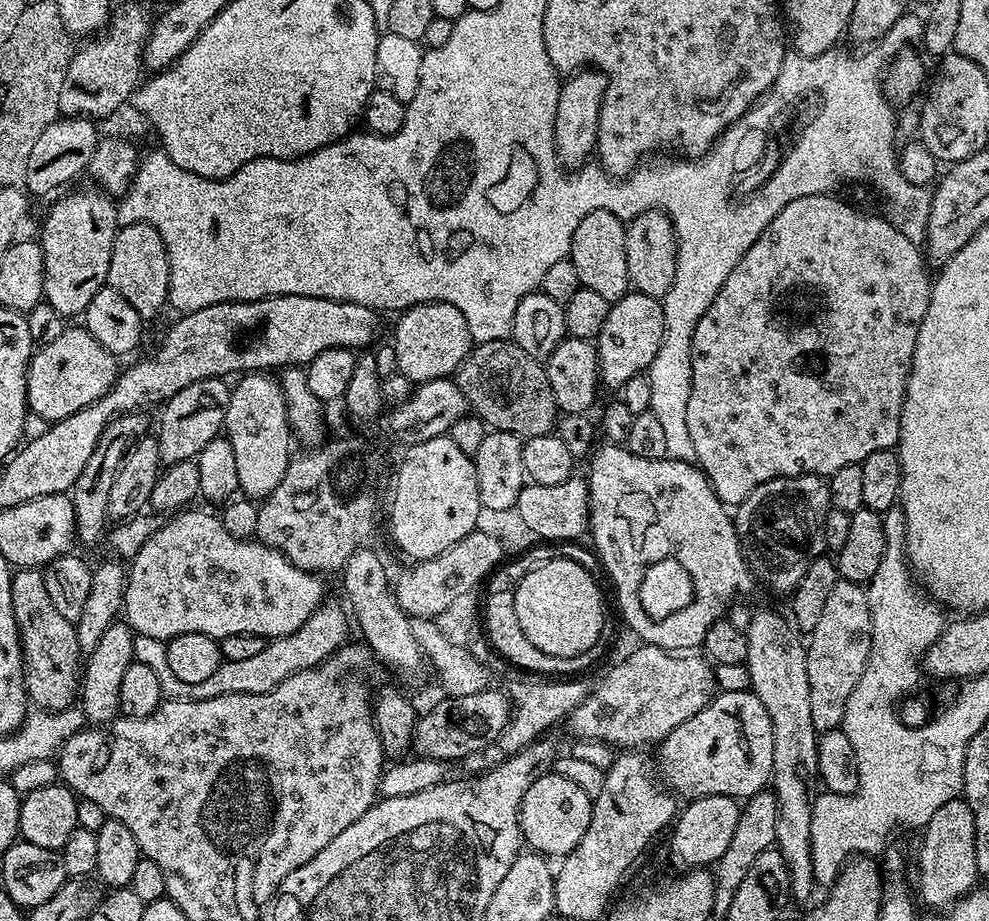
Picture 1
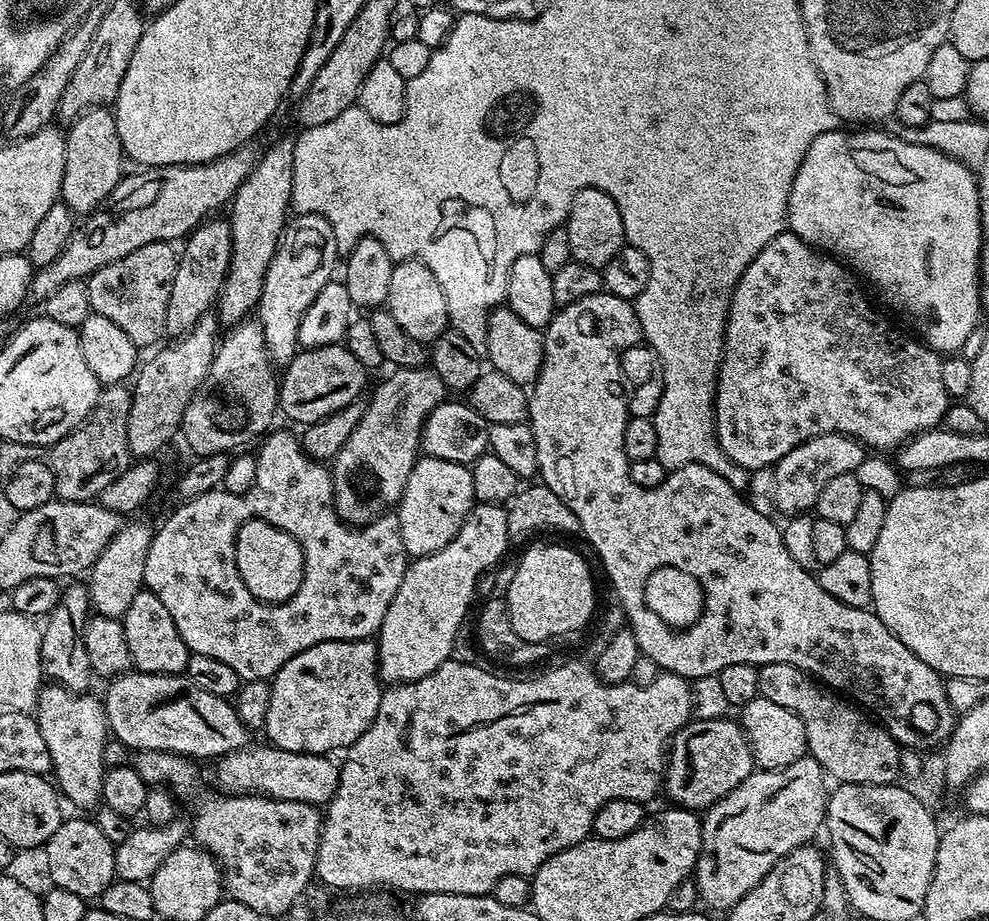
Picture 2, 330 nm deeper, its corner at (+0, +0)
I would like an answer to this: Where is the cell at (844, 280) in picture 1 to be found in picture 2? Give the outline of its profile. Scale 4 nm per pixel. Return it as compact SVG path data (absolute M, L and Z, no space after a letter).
M790 230L778 234L746 266L746 270L738 278L735 288L730 293L728 302L728 319L724 326L724 355L720 358L720 370L716 374L716 437L720 449L738 466L749 470L755 468L771 469L794 446L802 446L810 438L818 438L822 434L842 434L852 436L860 441L865 449L875 450L880 454L888 454L899 449L901 444L911 440L919 432L937 427L943 421L950 403L948 384L944 381L944 364L941 353L935 352L915 335L907 336L899 332L886 317L872 309L866 293L860 289L861 281L841 261L811 248L806 241L798 238Z

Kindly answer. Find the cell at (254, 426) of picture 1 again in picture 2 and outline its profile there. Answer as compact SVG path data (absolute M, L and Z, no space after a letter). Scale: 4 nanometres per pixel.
M306 214L287 221L276 253L266 270L258 305L258 319L266 338L266 351L273 365L287 366L296 357L298 322L302 322L302 314L306 314L310 302L318 298L322 286L334 279L335 272L332 271L338 268L336 259L338 253L334 230L326 217Z

